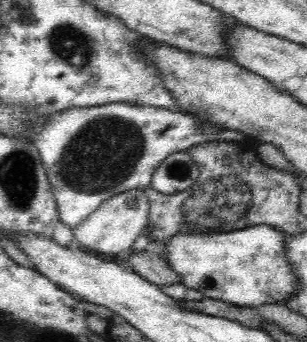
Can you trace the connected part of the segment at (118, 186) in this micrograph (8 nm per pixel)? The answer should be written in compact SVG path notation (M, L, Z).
M126 103L69 107L50 116L31 142L41 155L59 220L76 227L110 197L148 187L156 165L173 151L186 151L191 145L216 140L246 143L246 135L236 130L205 137L198 122L192 114Z

